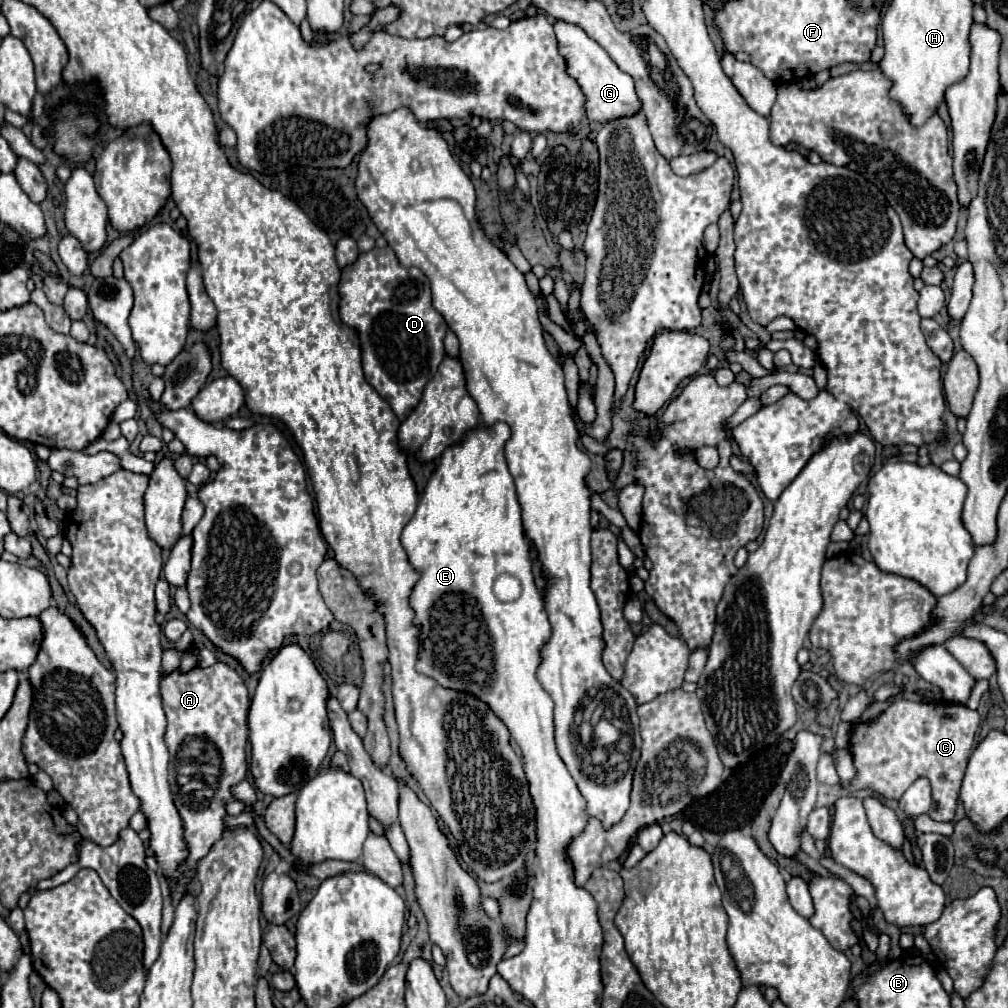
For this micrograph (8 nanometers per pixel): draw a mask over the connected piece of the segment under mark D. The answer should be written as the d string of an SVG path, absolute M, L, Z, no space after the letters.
M389 246L373 248L365 254L359 254L353 266L343 268L339 294L341 294L341 304L339 304L341 320L347 326L355 328L361 338L363 370L367 382L381 394L381 398L385 398L391 404L397 418L405 420L421 400L425 384L437 372L437 366L445 356L443 338L447 332L447 324L431 304L431 288L427 276L419 268L401 266L399 260L395 258L395 252Z

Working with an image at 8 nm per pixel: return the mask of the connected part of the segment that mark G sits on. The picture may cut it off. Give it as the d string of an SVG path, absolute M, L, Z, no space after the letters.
M557 20L555 22L555 34L559 40L561 54L567 60L567 72L581 84L583 94L587 96L587 118L589 120L599 122L599 124L607 124L607 122L617 120L617 118L633 116L641 110L641 100L637 98L633 78L629 74L625 74L609 58L609 54L593 38L589 38L585 34L585 30L581 30L575 24Z

